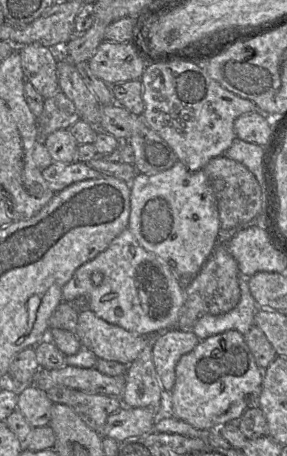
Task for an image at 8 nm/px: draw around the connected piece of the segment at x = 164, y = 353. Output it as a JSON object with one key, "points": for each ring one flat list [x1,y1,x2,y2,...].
{"points":[[170,328,155,339,153,362,163,390,172,392,176,381,176,365,180,358,191,352,201,340,192,330]]}

